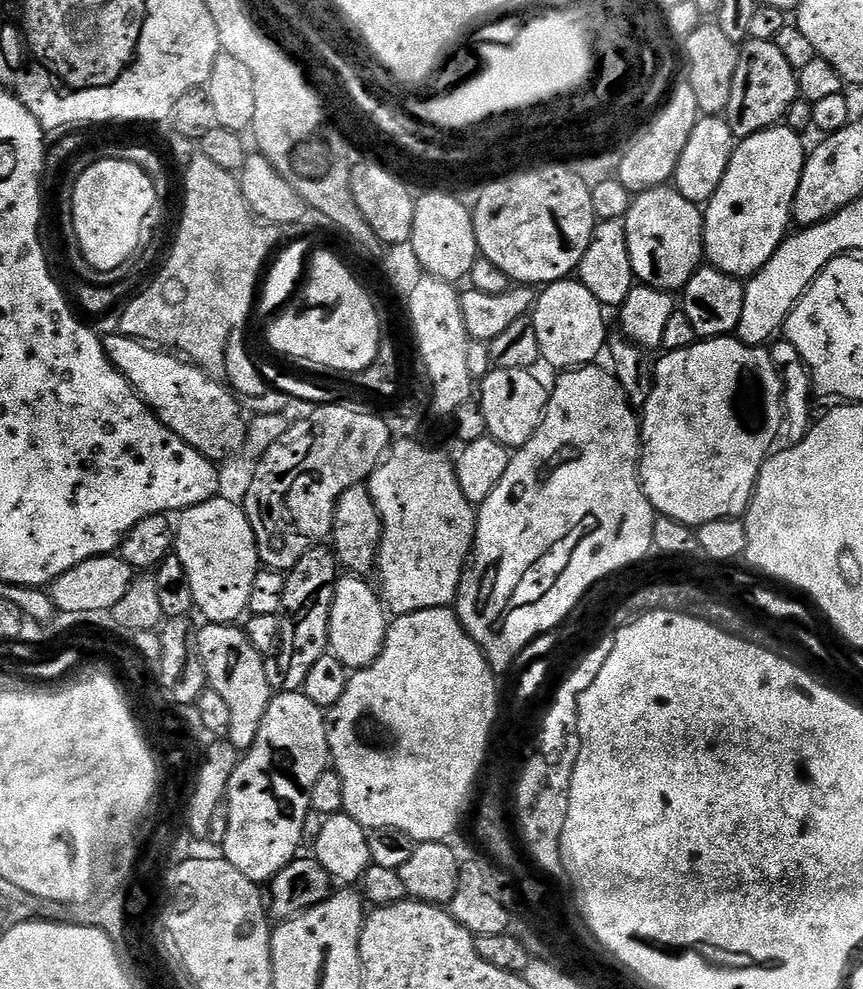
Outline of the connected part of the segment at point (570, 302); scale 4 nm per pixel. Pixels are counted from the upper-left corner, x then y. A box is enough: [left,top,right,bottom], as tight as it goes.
[530,278,602,370]

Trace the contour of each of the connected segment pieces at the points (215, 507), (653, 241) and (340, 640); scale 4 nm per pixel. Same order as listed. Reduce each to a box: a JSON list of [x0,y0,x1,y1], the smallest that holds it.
[[174,499,258,624],[622,187,702,294],[326,575,386,670]]

